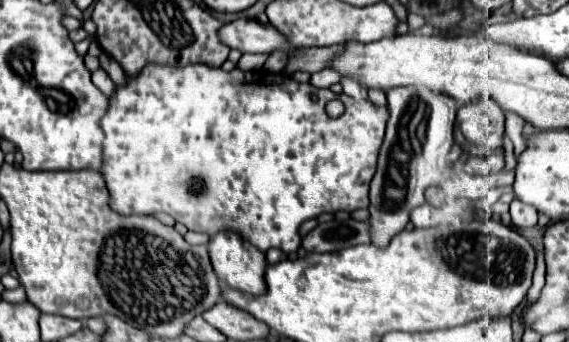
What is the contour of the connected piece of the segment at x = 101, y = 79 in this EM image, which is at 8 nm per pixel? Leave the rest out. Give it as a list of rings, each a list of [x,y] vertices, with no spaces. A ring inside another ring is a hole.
[[[98,68],[98,70],[92,72],[92,82],[94,82],[94,86],[98,86],[106,96],[110,96],[112,90],[114,90],[114,82],[110,80],[110,76],[108,76],[102,68]]]

